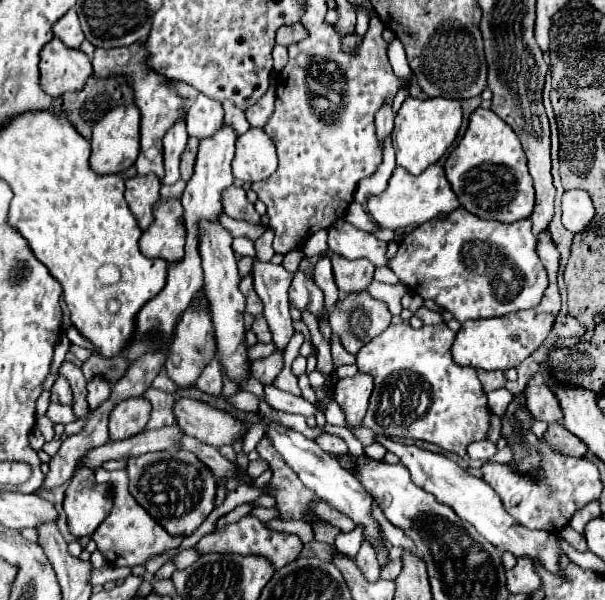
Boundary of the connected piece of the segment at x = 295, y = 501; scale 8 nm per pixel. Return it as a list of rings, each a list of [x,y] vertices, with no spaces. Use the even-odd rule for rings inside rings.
[[[262,438],[256,446],[258,456],[266,462],[270,462],[270,468],[274,472],[272,480],[270,480],[270,494],[276,498],[276,508],[280,510],[280,518],[282,520],[290,520],[290,518],[302,518],[306,512],[310,510],[310,500],[316,500],[316,496],[300,486],[298,476],[290,470],[290,466],[284,466],[282,458],[276,454],[274,446],[270,444],[268,438]]]

